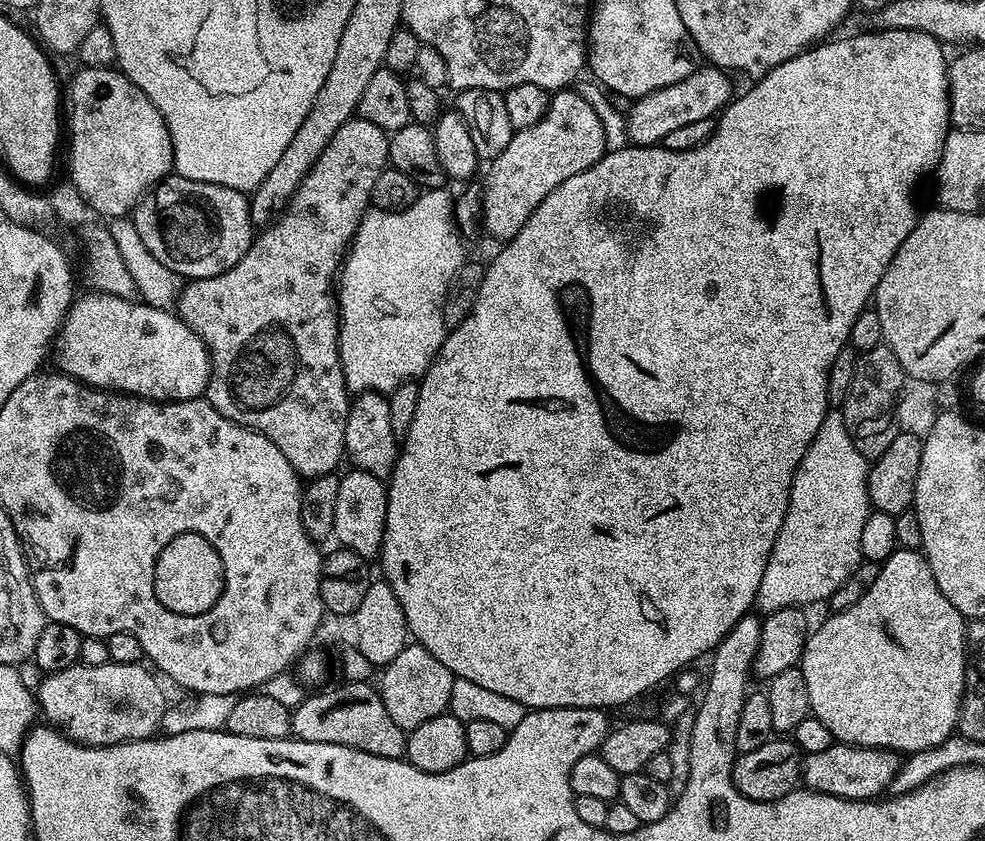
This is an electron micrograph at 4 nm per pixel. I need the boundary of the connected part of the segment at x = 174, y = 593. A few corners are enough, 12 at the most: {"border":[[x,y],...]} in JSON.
{"border":[[187,532],[156,556],[154,592],[179,616],[216,605],[224,567]]}

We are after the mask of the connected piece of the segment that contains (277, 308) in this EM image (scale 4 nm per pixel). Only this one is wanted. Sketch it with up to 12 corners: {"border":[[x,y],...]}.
{"border":[[345,122],[178,315],[206,399],[301,478],[345,459],[334,285],[374,182]]}

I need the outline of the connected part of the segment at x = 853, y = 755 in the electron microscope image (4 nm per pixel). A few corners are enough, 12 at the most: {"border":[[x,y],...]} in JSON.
{"border":[[833,742],[803,757],[809,792],[871,800],[901,757]]}

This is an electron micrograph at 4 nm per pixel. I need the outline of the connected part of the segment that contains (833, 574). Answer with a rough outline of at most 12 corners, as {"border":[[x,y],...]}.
{"border":[[828,411],[792,479],[761,613],[862,563],[869,467]]}

